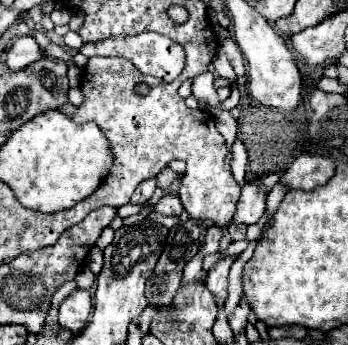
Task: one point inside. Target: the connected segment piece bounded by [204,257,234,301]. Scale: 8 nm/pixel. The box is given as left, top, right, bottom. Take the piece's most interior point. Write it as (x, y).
(217, 279)

